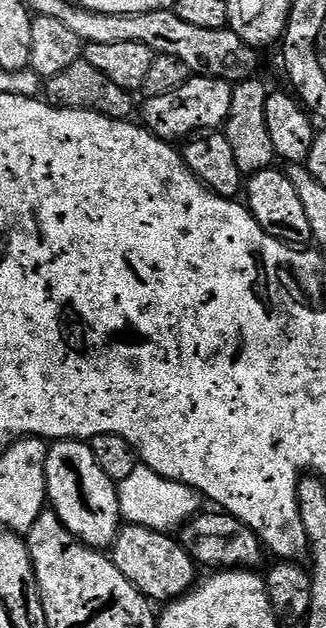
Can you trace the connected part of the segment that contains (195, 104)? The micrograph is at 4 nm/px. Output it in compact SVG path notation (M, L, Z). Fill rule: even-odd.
M193 75L188 78L185 85L178 87L178 91L147 98L143 102L145 105L142 105L142 124L154 136L161 137L169 143L183 142L201 131L219 130L230 115L232 91L233 86L222 79Z

